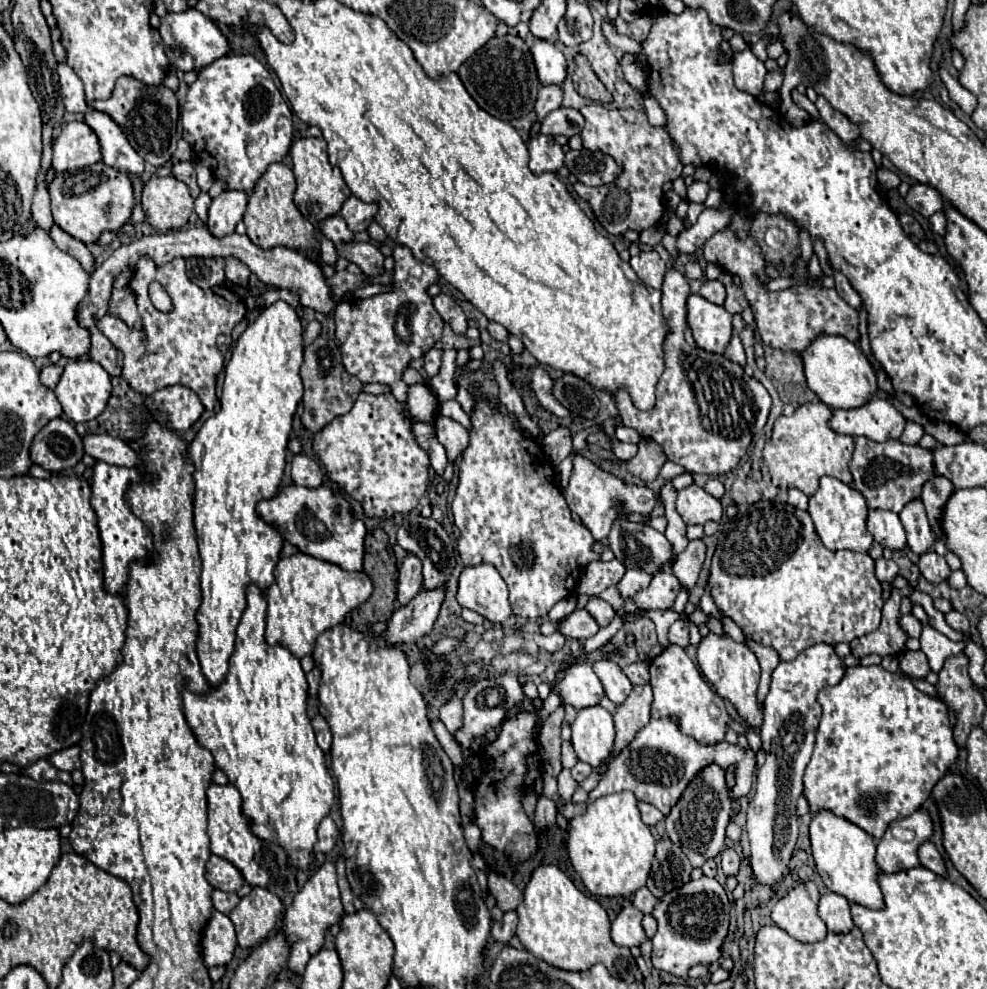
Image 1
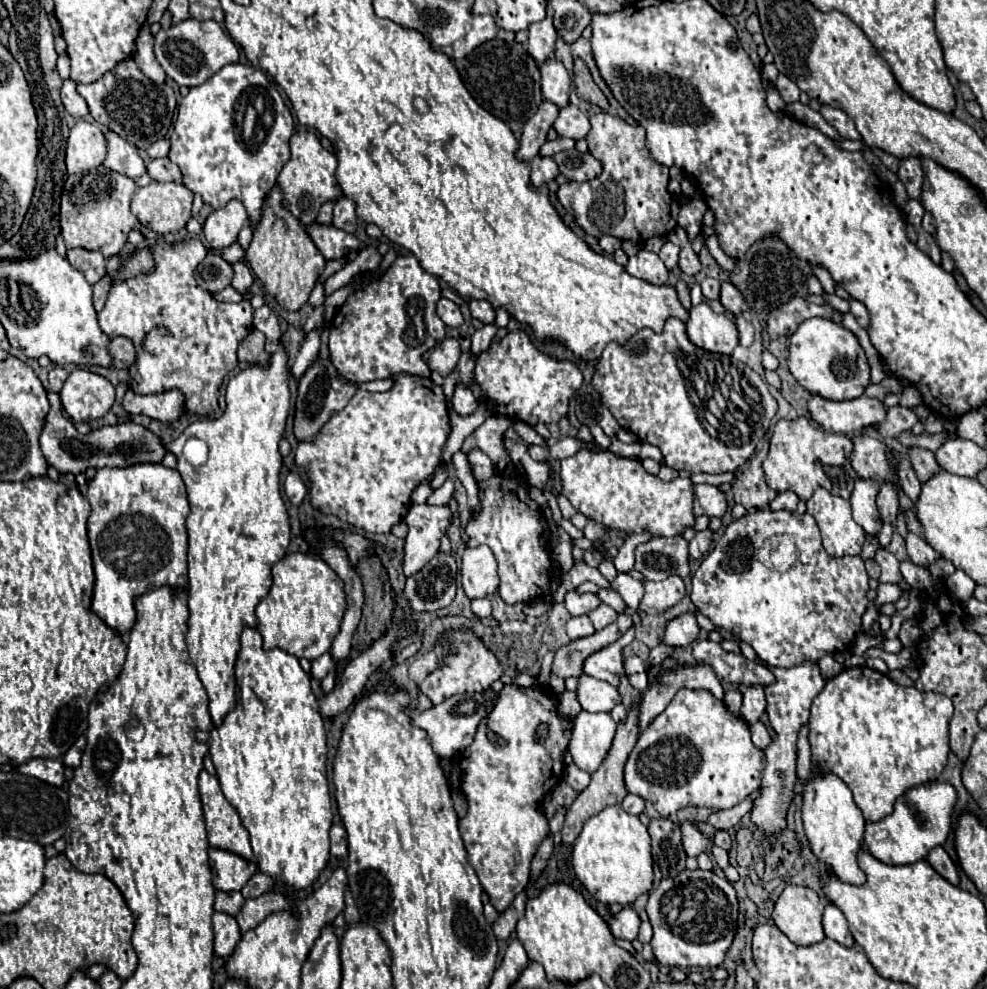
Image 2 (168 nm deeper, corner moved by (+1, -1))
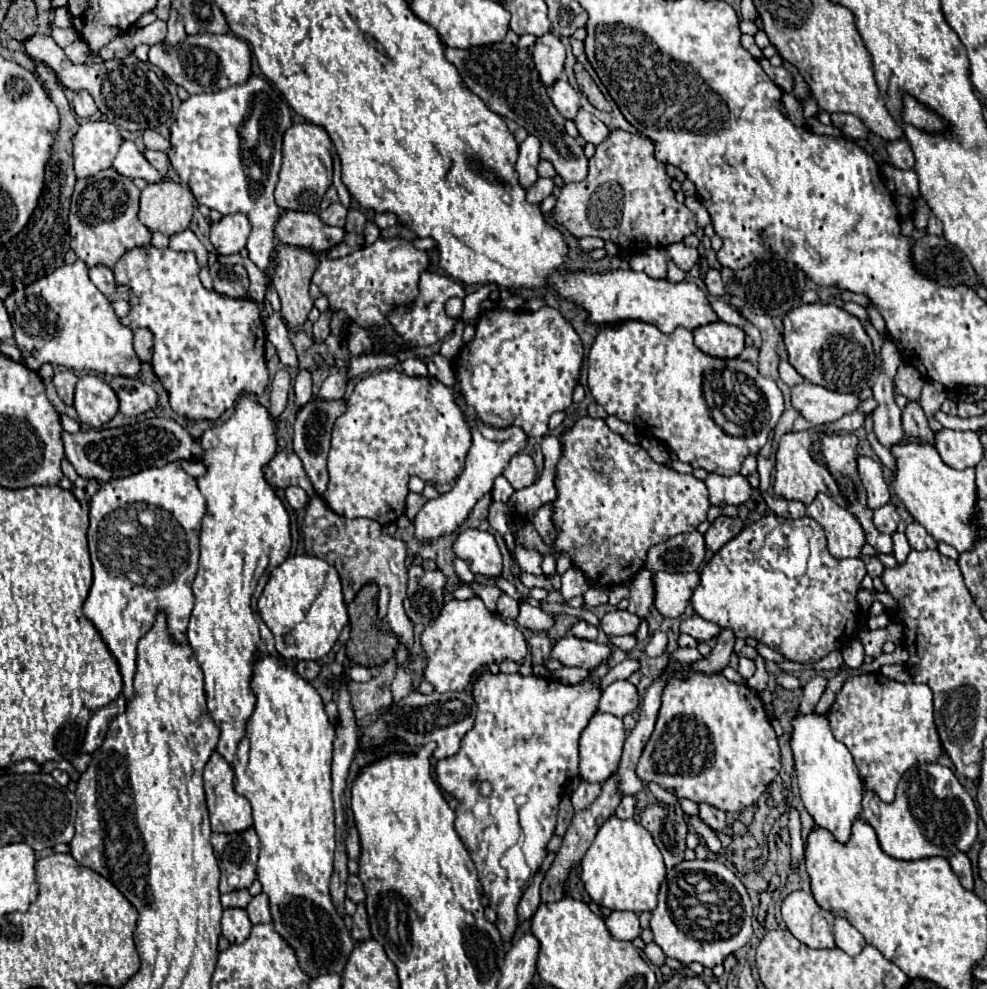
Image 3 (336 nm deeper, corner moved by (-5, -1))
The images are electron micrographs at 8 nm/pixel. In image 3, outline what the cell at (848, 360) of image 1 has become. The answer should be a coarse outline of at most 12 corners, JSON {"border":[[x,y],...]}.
{"border":[[833,304],[783,318],[791,366],[859,392],[875,370],[861,322]]}

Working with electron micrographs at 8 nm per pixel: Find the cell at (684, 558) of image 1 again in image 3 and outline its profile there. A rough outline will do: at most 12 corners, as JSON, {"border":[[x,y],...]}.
{"border":[[719,516],[705,534],[705,544],[717,552],[743,530],[739,518]]}

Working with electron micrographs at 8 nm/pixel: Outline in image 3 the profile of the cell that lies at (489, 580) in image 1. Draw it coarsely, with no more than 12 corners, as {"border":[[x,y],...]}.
{"border":[[465,530],[455,554],[473,574],[501,576],[503,558],[493,534]]}

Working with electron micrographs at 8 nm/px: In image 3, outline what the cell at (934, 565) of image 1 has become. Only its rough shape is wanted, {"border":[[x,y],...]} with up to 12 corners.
{"border":[[919,522],[907,526],[913,550],[937,550],[937,540]]}

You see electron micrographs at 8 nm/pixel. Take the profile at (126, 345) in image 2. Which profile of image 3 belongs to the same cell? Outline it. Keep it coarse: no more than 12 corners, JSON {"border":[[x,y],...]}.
{"border":[[139,328],[135,334],[135,354],[141,362],[151,360],[151,332]]}

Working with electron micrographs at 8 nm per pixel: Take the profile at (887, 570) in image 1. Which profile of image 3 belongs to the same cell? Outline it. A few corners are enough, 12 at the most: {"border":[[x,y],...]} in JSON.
{"border":[[863,556],[871,578],[883,576],[883,564],[877,556]]}

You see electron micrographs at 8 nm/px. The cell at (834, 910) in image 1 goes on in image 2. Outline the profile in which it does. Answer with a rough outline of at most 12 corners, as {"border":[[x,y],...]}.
{"border":[[827,904],[823,912],[825,936],[841,946],[855,940],[843,912]]}

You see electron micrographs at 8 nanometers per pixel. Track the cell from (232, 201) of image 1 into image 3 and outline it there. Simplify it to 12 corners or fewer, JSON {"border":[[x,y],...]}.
{"border":[[227,214],[211,224],[211,244],[229,256],[245,248],[249,218]]}

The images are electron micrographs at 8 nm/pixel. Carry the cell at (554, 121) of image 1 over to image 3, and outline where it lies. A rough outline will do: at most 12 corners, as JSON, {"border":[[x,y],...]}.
{"border":[[577,112],[575,126],[585,142],[603,142],[609,128],[591,112]]}

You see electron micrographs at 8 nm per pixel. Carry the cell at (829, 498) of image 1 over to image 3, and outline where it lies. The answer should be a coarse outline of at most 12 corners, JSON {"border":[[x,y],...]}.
{"border":[[827,494],[807,506],[831,556],[859,558],[865,532]]}

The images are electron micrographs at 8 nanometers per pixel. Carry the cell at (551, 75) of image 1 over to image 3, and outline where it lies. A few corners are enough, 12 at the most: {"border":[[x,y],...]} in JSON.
{"border":[[565,76],[555,80],[549,94],[567,120],[579,110],[581,94]]}

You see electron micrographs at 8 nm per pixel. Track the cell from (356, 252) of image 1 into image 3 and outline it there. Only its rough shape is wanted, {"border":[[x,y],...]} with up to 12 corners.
{"border":[[285,212],[275,236],[285,244],[329,252],[345,230],[317,214]]}

